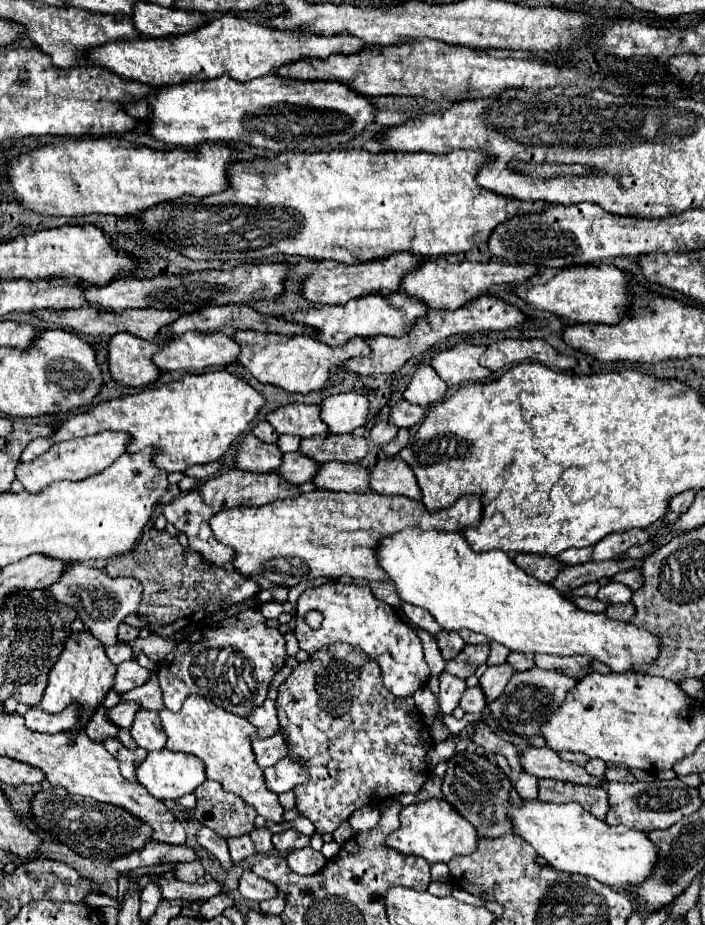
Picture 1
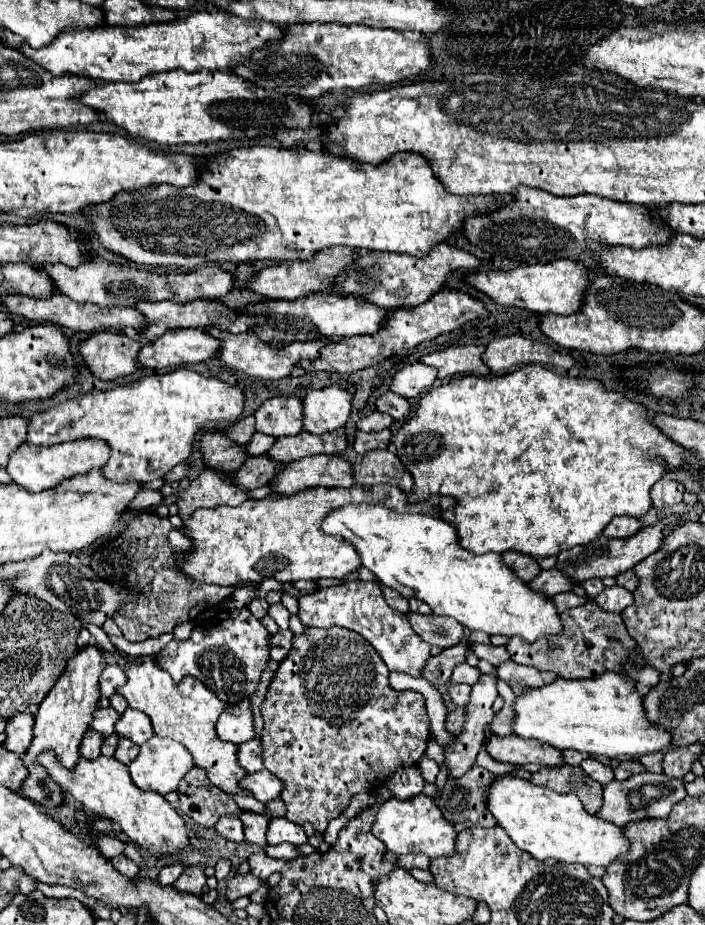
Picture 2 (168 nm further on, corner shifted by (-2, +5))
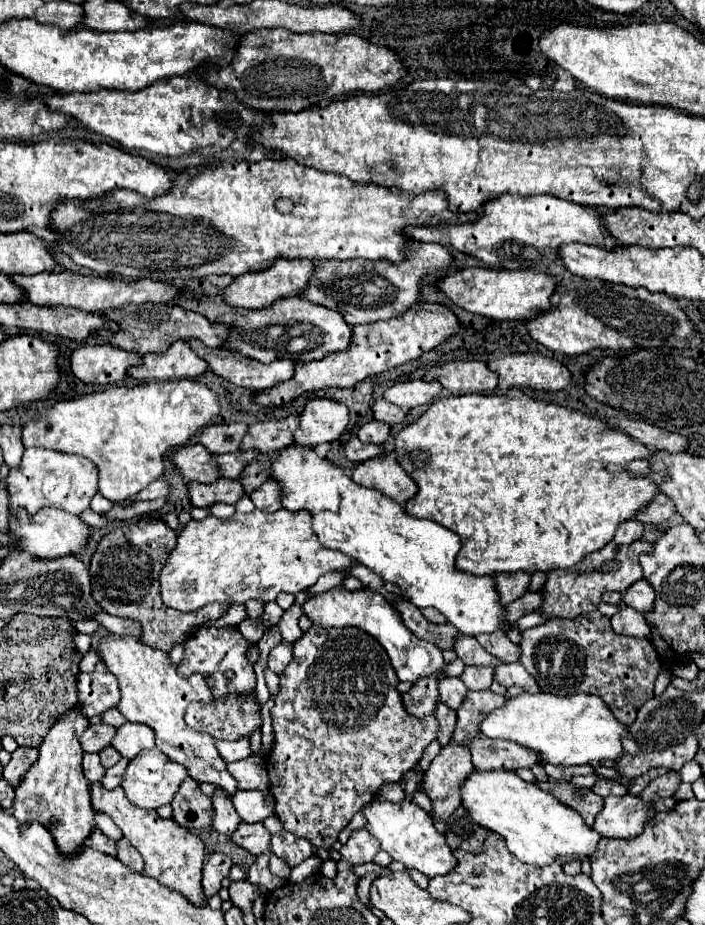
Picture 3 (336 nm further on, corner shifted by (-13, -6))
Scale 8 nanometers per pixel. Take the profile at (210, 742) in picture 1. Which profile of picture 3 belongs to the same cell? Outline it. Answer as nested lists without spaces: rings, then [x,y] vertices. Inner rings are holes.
[[[108,635],[100,641],[100,655],[108,667],[108,671],[118,679],[122,699],[118,703],[120,713],[128,721],[144,723],[156,731],[156,747],[170,759],[188,767],[190,777],[200,783],[214,783],[224,787],[230,795],[238,791],[238,783],[226,767],[226,761],[220,757],[216,749],[216,739],[206,733],[198,733],[190,729],[184,721],[186,707],[190,703],[212,703],[212,691],[206,685],[204,677],[194,673],[186,679],[176,675],[174,663],[170,663],[168,653],[150,649],[138,643],[138,637],[116,637]]]

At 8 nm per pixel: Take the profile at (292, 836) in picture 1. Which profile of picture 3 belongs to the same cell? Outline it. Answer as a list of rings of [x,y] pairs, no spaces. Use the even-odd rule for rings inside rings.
[[[280,831],[276,835],[272,835],[272,853],[286,859],[286,863],[290,863],[290,867],[302,863],[304,859],[308,859],[314,853],[314,847],[296,835],[290,835],[288,831]]]

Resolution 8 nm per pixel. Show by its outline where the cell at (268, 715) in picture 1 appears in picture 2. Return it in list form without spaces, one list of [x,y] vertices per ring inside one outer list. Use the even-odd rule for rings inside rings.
[[[249,698],[241,700],[239,704],[229,706],[229,710],[225,710],[219,716],[215,730],[221,740],[233,742],[233,744],[243,744],[243,742],[255,738],[253,712],[249,708]]]

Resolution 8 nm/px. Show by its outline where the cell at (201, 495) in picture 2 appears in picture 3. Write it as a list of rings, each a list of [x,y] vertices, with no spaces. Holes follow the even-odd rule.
[[[214,503],[210,507],[210,513],[214,517],[218,517],[218,519],[228,519],[228,517],[234,515],[234,507],[232,505],[226,505],[226,503]]]

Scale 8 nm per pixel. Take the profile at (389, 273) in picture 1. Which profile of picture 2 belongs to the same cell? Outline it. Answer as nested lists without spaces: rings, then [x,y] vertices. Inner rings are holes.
[[[335,246],[335,248],[325,248],[323,252],[317,252],[311,260],[293,260],[293,262],[283,262],[283,264],[273,264],[265,266],[257,274],[253,274],[247,280],[247,290],[255,292],[267,300],[297,300],[301,296],[307,296],[311,292],[325,292],[329,288],[331,280],[345,270],[353,262],[353,250],[347,246]]]

